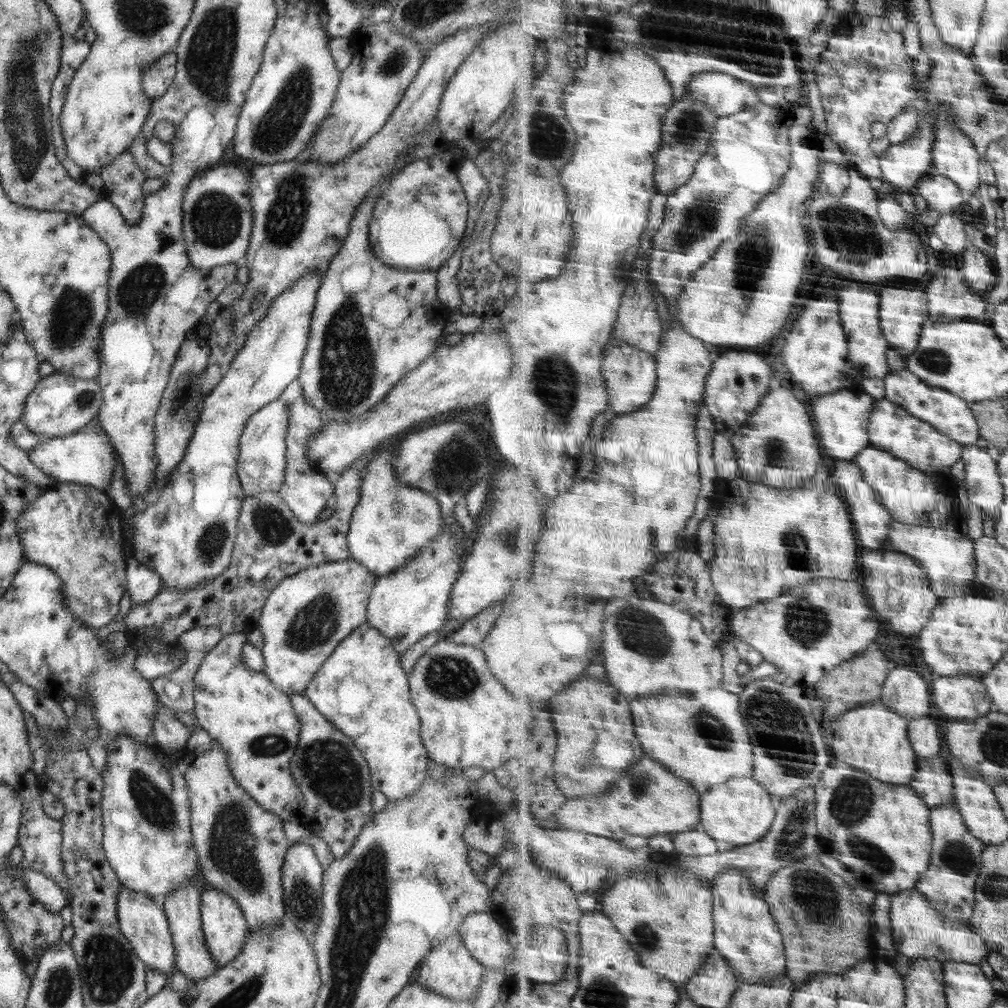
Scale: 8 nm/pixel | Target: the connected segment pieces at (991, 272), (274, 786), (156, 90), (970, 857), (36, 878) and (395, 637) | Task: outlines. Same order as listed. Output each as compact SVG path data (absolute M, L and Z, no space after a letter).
M970 245L964 252L963 273L972 292L986 296L998 277L995 261L980 247Z
M246 634L225 635L204 656L194 676L194 712L199 724L227 752L228 769L234 780L264 809L282 820L301 820L304 795L290 774L291 758L298 746L299 717L293 711L289 695L276 688L263 671L251 671L241 657Z
M174 51L156 61L144 74L144 92L152 100L160 98L176 76L177 56Z
M955 804L931 809L931 823L935 832L932 866L917 884L940 912L964 922L971 922L977 905L977 883L983 871L983 852L990 846L972 834L963 813Z
M24 869L19 878L27 886L31 897L44 905L48 912L60 912L67 906L67 896L57 886L57 882L44 873L32 872L31 869Z
M444 525L444 532L432 539L420 554L416 554L408 566L382 577L375 576L366 611L366 623L389 638L400 654L420 640L420 637L438 633L448 622L450 591L465 556L458 540L452 528Z

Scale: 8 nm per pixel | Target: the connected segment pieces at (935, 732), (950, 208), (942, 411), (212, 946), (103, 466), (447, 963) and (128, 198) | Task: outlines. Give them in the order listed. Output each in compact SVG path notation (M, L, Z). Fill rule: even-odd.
M932 718L913 719L911 721L911 741L920 759L938 756L942 752L940 728Z
M935 173L925 176L916 191L928 200L931 210L942 215L952 214L969 199L955 180Z
M911 370L891 371L884 378L886 384L886 397L896 404L908 409L914 416L928 421L935 425L949 437L960 441L963 445L976 445L980 440L981 426L975 412L972 410L971 403L964 397L958 396L954 391L937 387L923 377L918 376Z
M213 886L202 888L201 923L208 950L217 966L222 968L240 954L247 940L248 930L240 905L223 890Z
M88 427L66 436L40 438L40 442L28 454L29 459L54 480L90 486L104 492L110 489L117 467L117 462L114 461L116 452L109 437L98 429Z
M457 935L434 946L433 951L429 952L428 957L419 964L413 982L434 991L435 994L447 997L448 1000L474 1002L478 988L484 982L484 970L483 964L470 954L461 937Z
M124 152L109 162L100 172L103 180L103 198L109 200L129 225L135 225L143 215L145 194L142 190L146 179L132 154Z

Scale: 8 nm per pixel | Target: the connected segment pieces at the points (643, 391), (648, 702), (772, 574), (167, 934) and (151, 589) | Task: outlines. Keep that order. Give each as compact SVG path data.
M615 341L610 342L605 353L603 369L604 376L607 377L611 407L621 415L648 406L659 390L657 357L633 344Z
M718 688L713 691L708 691L710 696L706 698L700 698L700 696L672 696L668 695L648 695L641 696L636 700L631 701L631 707L633 710L633 715L636 716L636 726L638 728L638 736L644 744L644 750L647 754L650 754L650 757L656 759L657 761L663 762L672 774L681 776L682 778L690 780L692 784L696 784L696 788L700 790L702 794L702 800L704 800L704 794L708 790L712 790L712 787L715 787L716 784L722 784L732 780L732 778L756 778L756 758L755 758L755 741L752 740L751 729L748 728L746 723L746 717L743 715L741 694L734 694L734 692L725 691L722 688Z
M832 477L826 480L808 479L797 489L776 489L773 486L736 478L730 481L731 488L723 496L720 506L719 526L716 528L717 558L712 564L715 589L726 608L734 612L755 607L790 591L792 586L810 583L814 578L858 580L860 546L850 518L849 506Z
M123 886L118 893L116 912L120 932L128 939L136 956L148 969L160 972L170 979L174 972L177 971L175 950L167 916L160 903L152 900L144 893L134 892Z
M134 556L127 558L126 580L126 590L136 605L151 601L163 588L163 578L154 569L140 565Z

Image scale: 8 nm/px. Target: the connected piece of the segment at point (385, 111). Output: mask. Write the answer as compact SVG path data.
M390 21L356 30L350 37L350 42L354 56L348 68L341 73L336 96L326 120L314 133L310 144L306 147L306 152L303 153L309 161L317 162L325 167L335 165L346 156L352 156L352 152L364 148L364 144L370 142L371 136L383 128L406 89L415 80L420 65L425 59L424 52L418 48L418 44L414 44L412 38L398 36L398 31L394 31Z

